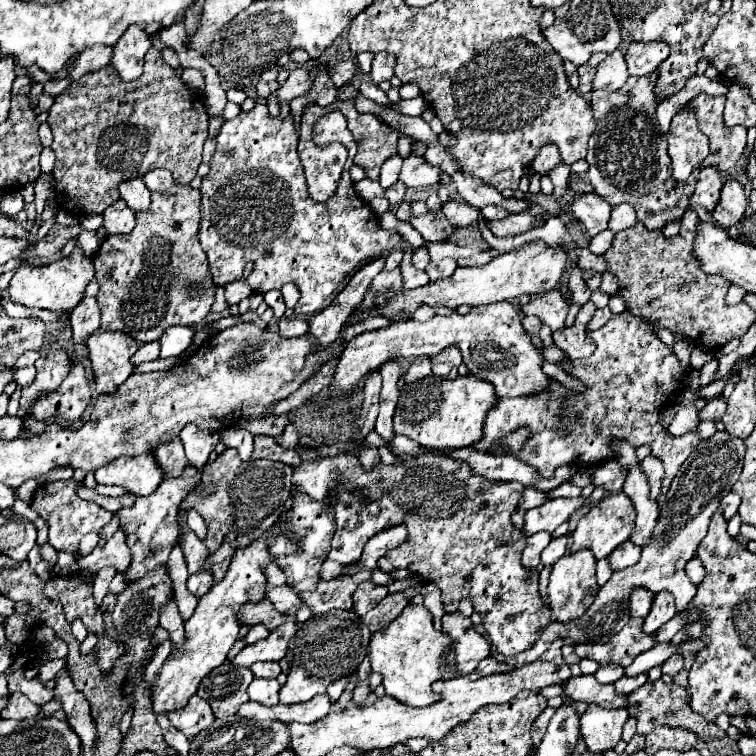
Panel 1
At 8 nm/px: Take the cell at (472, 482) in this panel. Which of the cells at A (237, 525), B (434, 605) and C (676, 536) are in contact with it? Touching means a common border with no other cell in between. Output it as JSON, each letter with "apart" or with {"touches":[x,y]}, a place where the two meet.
{"A":{"touches":[291,478]},"B":{"touches":[440,594]},"C":{"touches":[520,651]}}

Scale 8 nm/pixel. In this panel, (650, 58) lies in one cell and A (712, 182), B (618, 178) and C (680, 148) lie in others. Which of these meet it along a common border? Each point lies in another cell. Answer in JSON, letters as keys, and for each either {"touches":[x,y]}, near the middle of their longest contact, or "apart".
{"A":"apart","B":{"touches":[642,75]},"C":"apart"}

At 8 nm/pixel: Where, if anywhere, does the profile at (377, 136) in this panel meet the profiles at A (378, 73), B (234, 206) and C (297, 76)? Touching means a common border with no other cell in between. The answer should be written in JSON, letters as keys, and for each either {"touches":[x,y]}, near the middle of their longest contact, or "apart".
{"A":"apart","B":{"touches":[351,133]},"C":"apart"}

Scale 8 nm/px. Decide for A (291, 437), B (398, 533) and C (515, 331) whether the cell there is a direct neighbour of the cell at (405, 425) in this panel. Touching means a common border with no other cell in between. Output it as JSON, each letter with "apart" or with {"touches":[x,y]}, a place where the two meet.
{"A":"apart","B":"apart","C":{"touches":[488,382]}}

